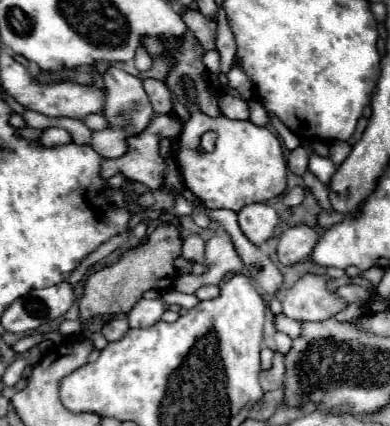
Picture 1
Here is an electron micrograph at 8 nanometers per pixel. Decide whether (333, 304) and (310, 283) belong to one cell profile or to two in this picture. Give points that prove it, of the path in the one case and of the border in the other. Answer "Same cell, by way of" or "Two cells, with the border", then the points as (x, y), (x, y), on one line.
Same cell, by way of (321, 292)

